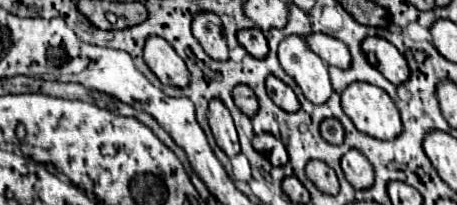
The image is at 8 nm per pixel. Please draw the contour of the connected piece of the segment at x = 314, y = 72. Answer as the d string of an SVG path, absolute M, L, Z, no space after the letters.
M291 35L279 43L279 63L287 75L291 75L301 87L303 95L315 103L325 103L333 89L323 59L309 49L303 37Z

